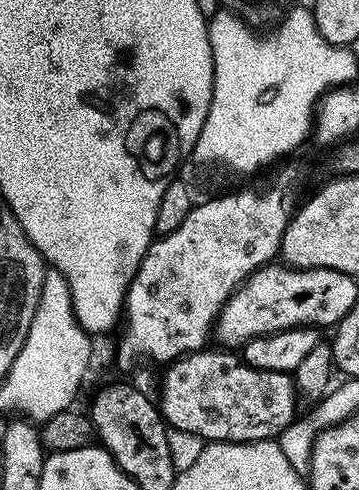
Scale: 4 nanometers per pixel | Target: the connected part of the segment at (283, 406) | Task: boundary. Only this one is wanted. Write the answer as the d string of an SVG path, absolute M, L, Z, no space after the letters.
M229 349L209 350L191 351L164 368L165 376L161 379L161 399L159 398L162 419L174 432L198 435L201 441L247 443L261 439L276 440L299 415L299 394L294 376L287 371L255 369L247 365L240 354Z

